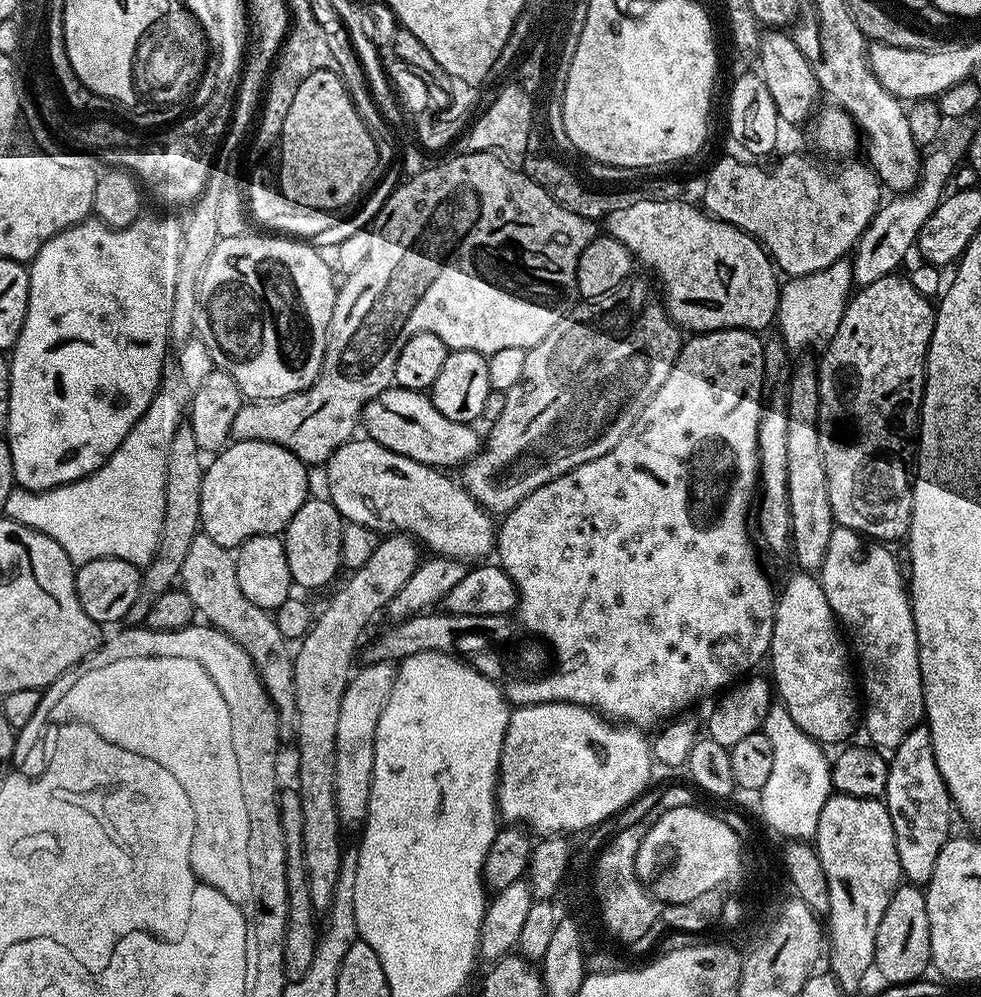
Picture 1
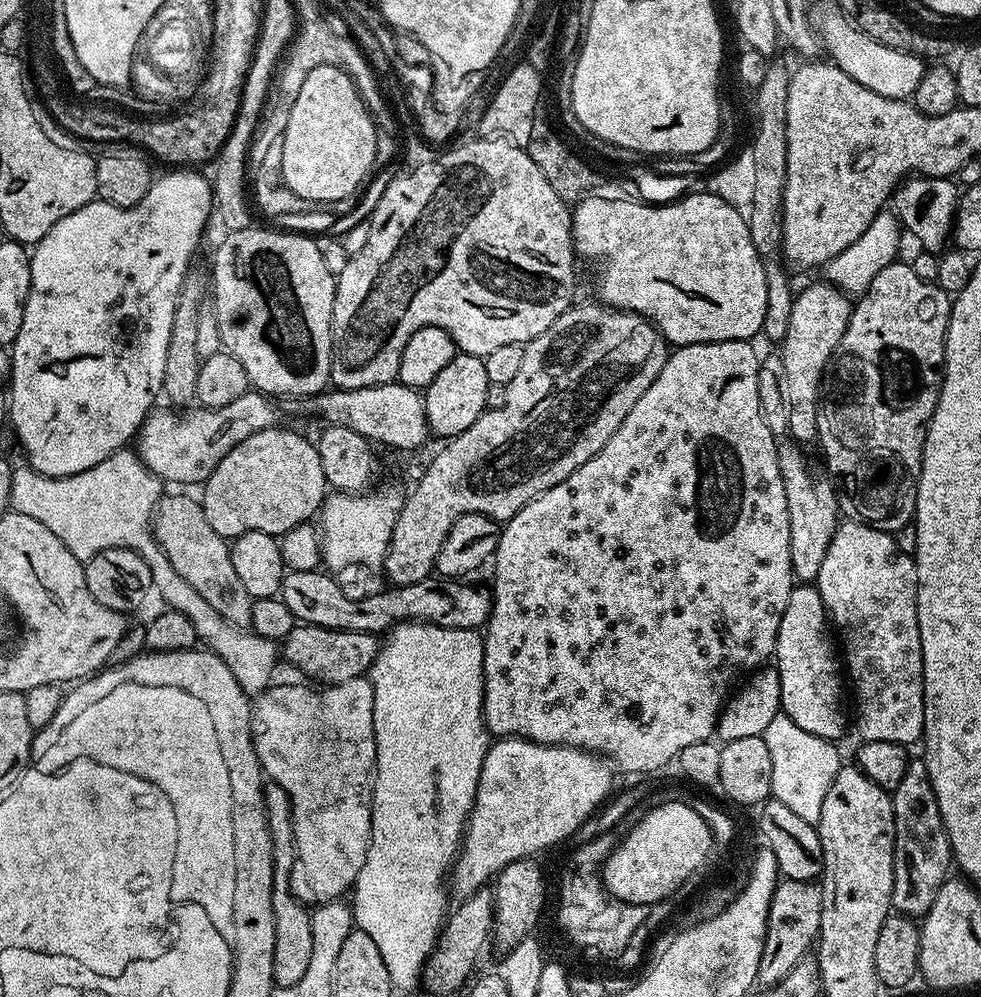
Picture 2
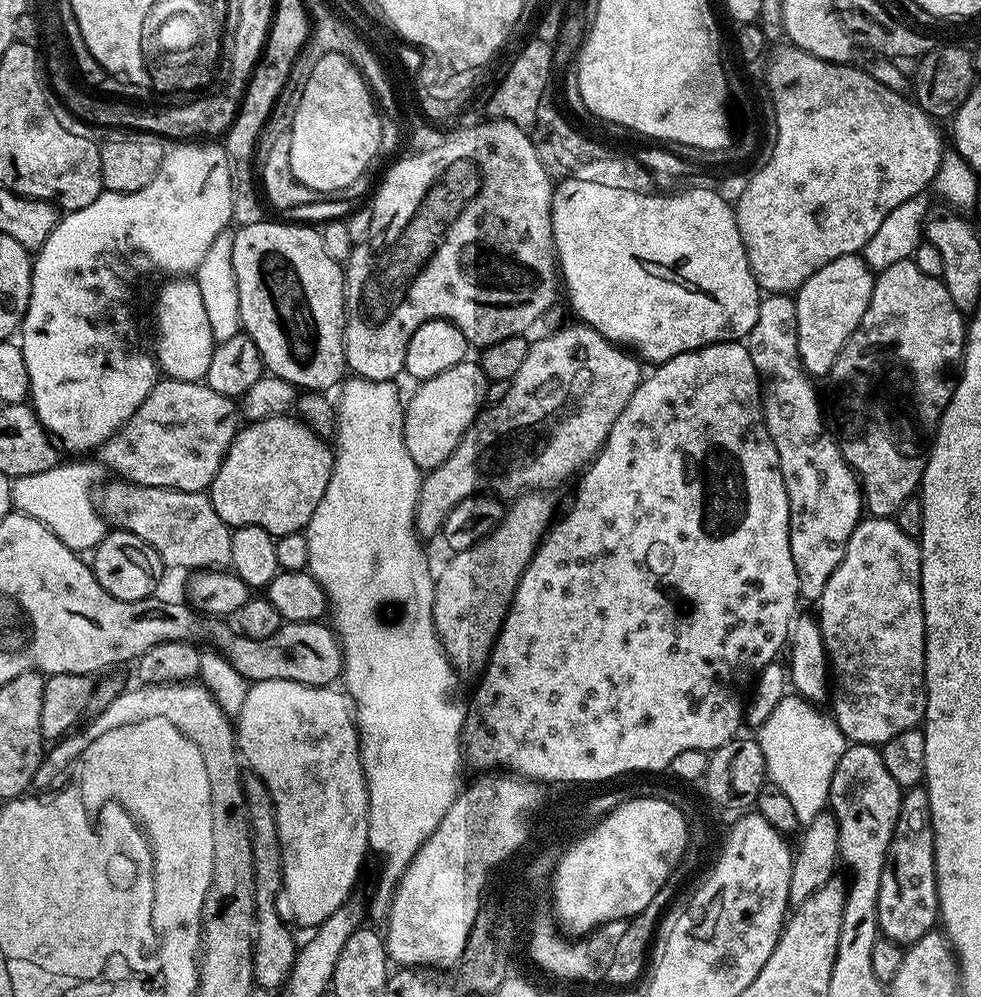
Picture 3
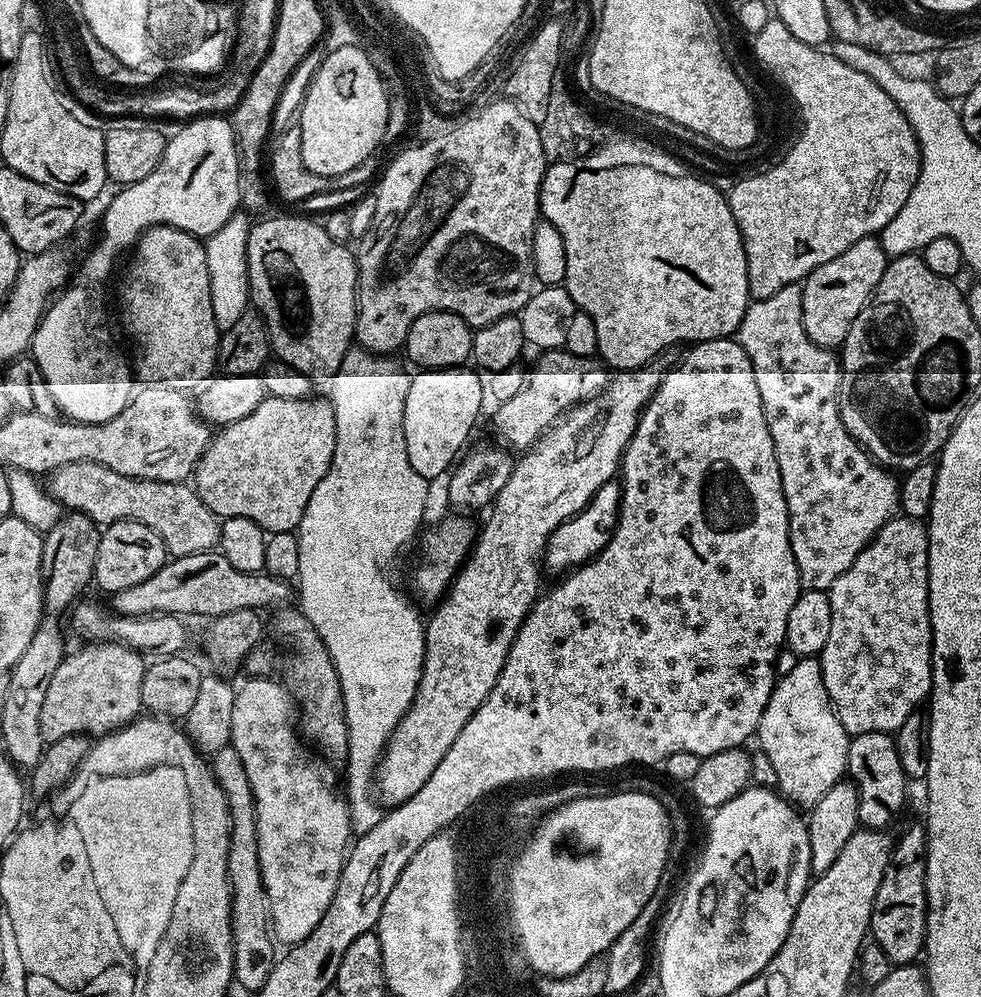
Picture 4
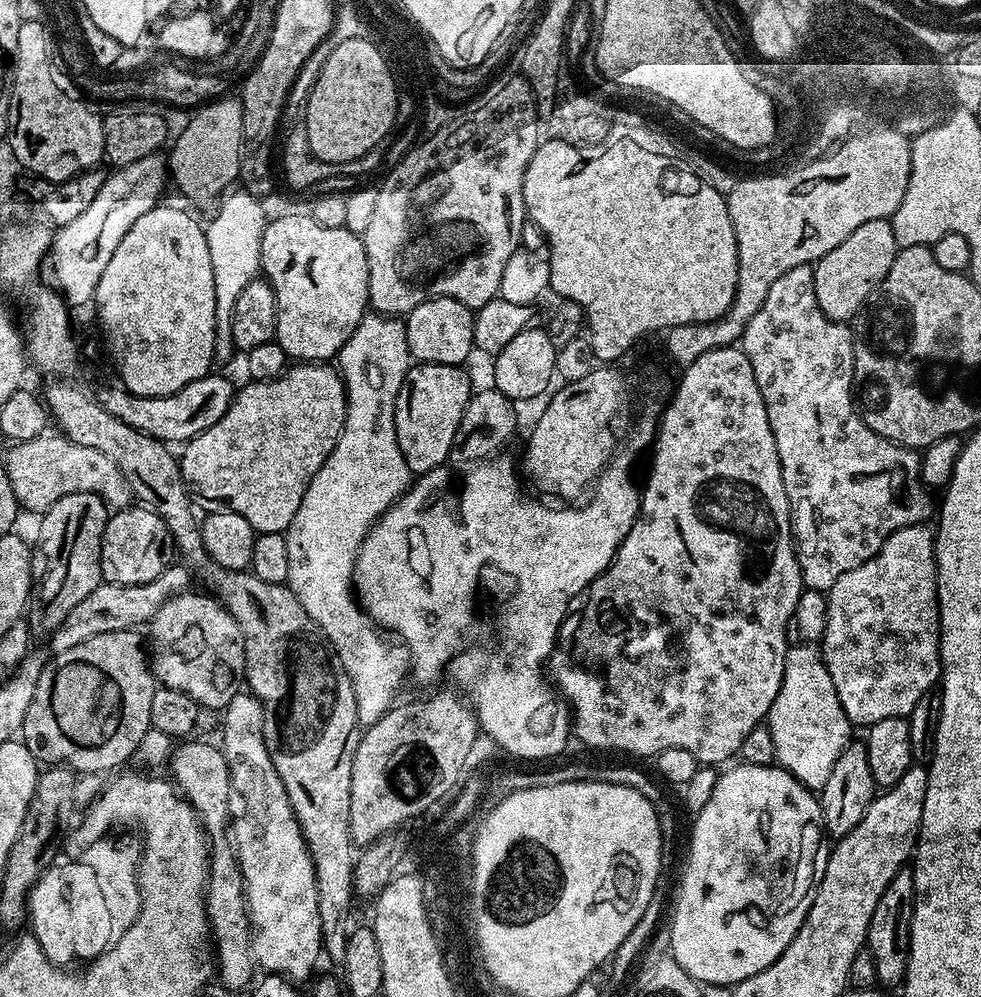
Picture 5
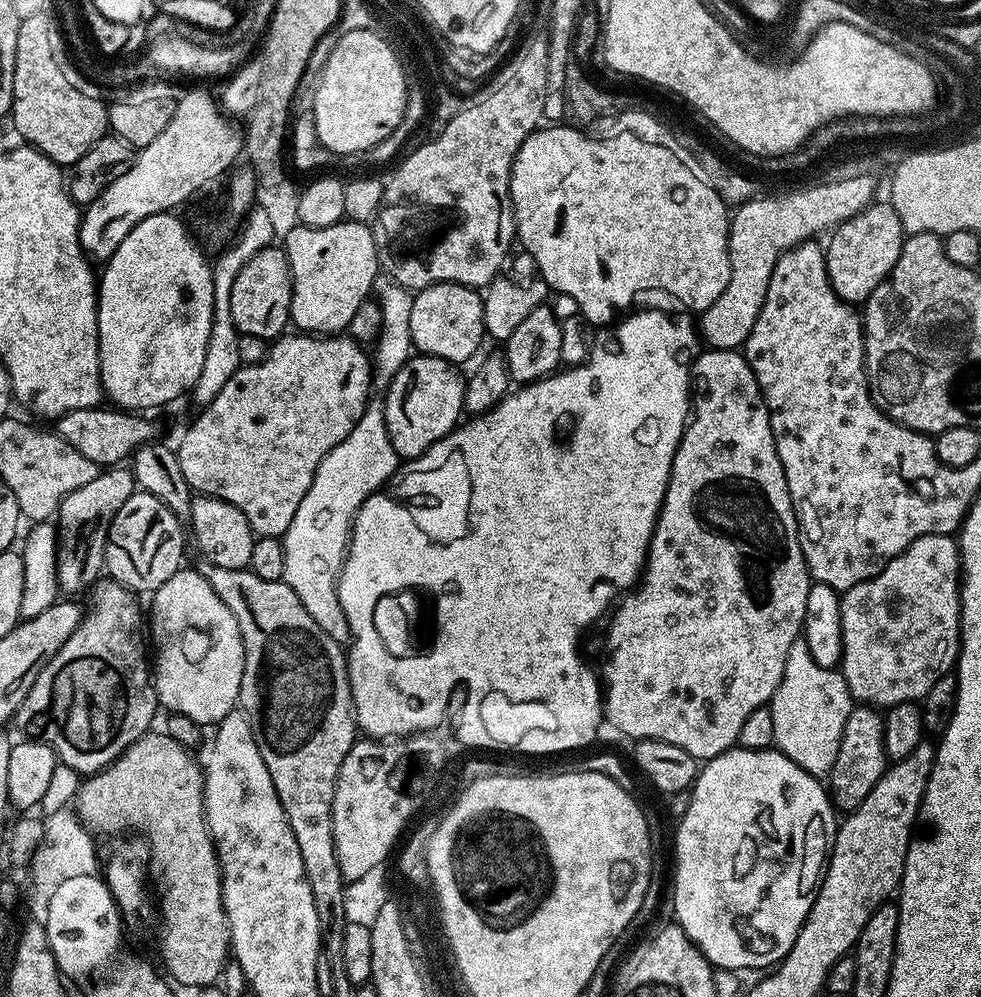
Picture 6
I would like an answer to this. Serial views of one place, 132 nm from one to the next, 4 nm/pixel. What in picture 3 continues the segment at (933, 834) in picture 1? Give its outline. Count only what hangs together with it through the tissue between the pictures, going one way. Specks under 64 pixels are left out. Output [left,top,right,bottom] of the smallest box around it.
[878,787,940,946]

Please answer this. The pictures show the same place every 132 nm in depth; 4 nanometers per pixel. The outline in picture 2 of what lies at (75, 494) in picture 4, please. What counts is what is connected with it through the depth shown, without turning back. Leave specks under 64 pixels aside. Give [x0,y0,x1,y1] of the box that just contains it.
[154,495,252,629]

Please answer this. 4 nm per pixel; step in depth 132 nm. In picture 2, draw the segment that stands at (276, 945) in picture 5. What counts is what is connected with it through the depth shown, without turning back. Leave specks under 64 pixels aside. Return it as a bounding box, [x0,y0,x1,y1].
[252,676,376,906]

